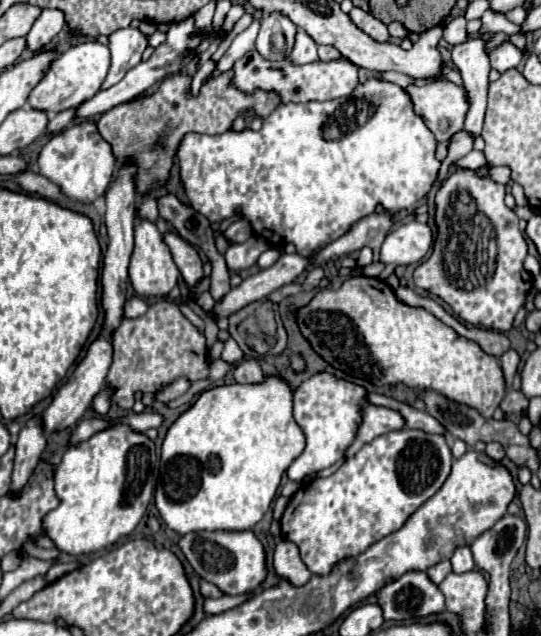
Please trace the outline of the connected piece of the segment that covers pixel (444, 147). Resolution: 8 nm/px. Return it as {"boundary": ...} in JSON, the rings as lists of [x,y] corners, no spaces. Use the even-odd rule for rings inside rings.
{"boundary":[[[432,82],[426,86],[406,86],[404,92],[410,96],[414,104],[414,112],[424,120],[424,124],[430,128],[430,132],[436,138],[436,158],[444,162],[448,154],[448,146],[452,136],[462,128],[462,120],[466,114],[466,94],[462,86],[456,86],[454,82]]]}

